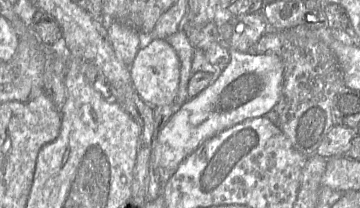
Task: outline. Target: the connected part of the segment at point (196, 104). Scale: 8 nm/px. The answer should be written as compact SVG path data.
M230 51L230 62L219 77L197 96L187 99L156 138L154 134L153 164L165 173L173 173L207 139L238 123L263 117L279 101L283 76L283 62L275 54Z

